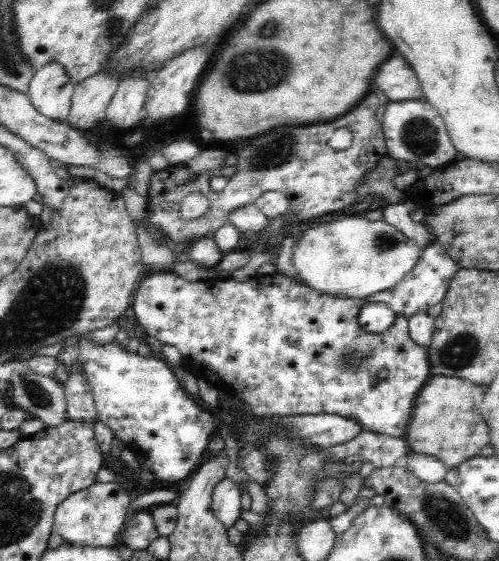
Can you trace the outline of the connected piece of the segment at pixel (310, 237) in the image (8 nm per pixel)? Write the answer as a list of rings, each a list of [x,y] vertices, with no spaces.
[[[362,214],[345,215],[340,221],[332,220],[321,227],[307,229],[297,241],[291,252],[291,266],[294,267],[303,283],[311,289],[322,291],[324,294],[331,294],[338,298],[363,299],[387,291],[397,285],[403,276],[412,270],[417,263],[422,248],[417,245],[414,239],[409,239],[393,225],[385,220],[371,221],[364,218]]]

